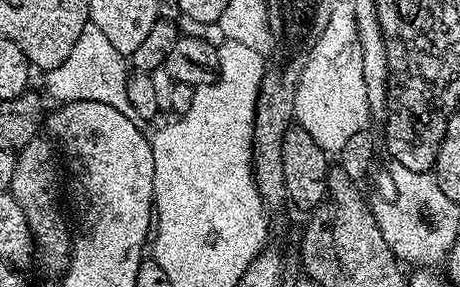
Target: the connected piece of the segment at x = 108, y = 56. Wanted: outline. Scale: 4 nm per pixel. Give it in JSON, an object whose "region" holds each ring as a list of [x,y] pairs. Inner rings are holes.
{"region":[[[87,23],[82,29],[81,36],[69,52],[66,60],[51,70],[46,71],[45,88],[46,95],[55,99],[58,103],[80,102],[92,100],[97,103],[109,104],[129,119],[136,119],[132,105],[129,103],[127,79],[129,68],[126,57],[117,52],[105,37],[105,32],[96,25]]]}

